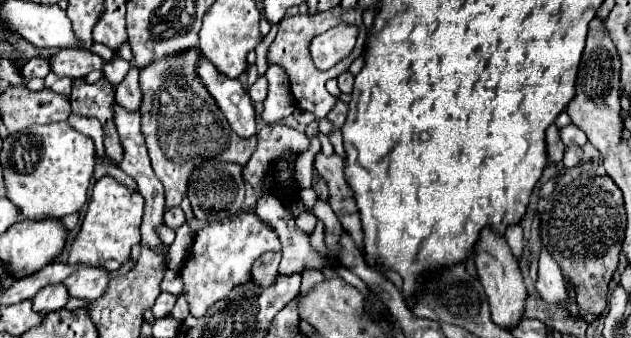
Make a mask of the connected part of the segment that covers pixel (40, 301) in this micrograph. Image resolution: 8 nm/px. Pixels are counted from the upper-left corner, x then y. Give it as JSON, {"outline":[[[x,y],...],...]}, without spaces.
{"outline":[[[65,284],[61,286],[45,286],[45,290],[39,290],[33,298],[33,310],[39,312],[53,312],[65,308],[69,300],[69,290]]]}

